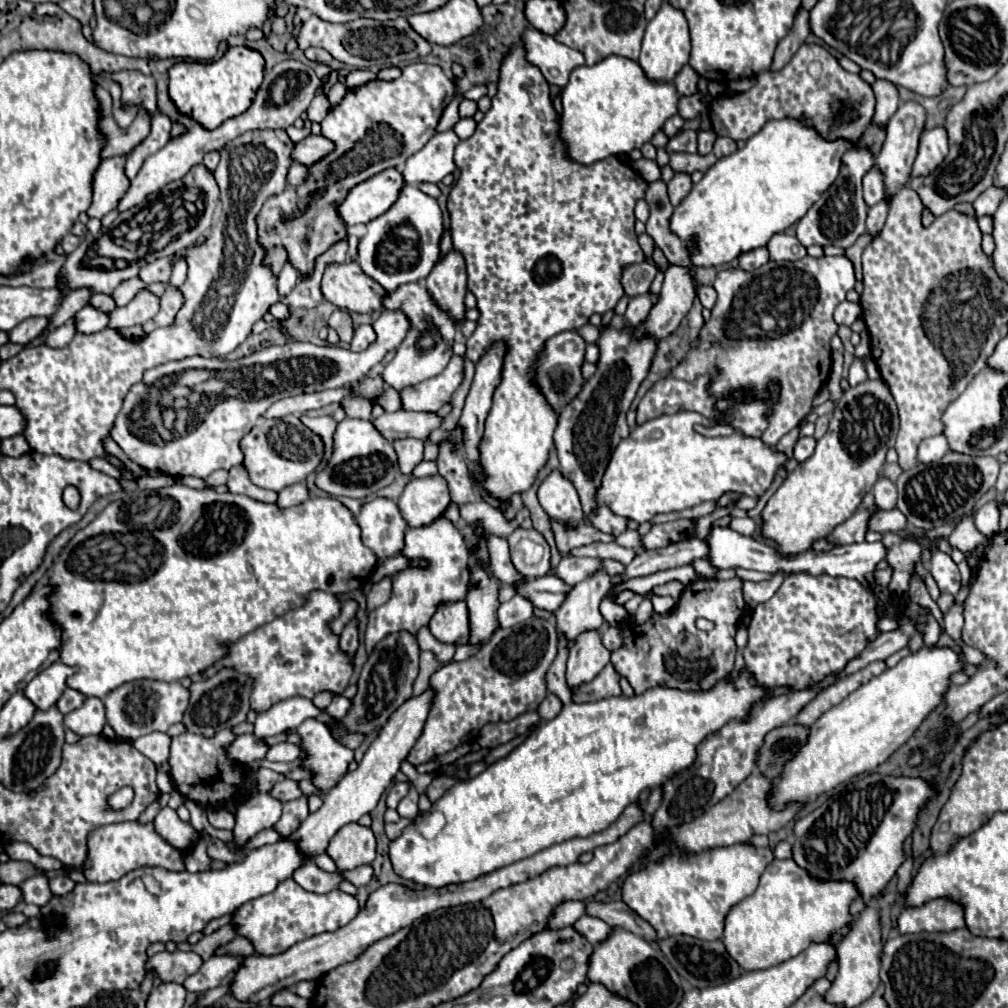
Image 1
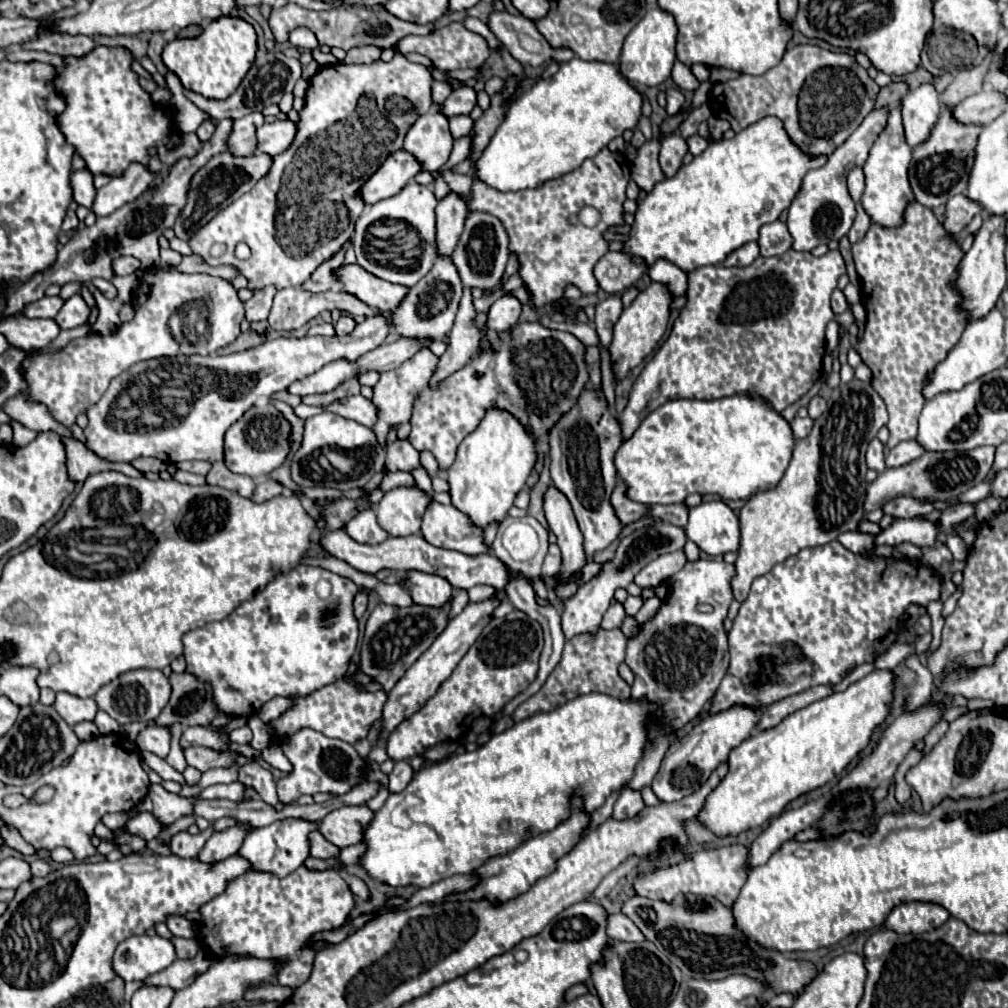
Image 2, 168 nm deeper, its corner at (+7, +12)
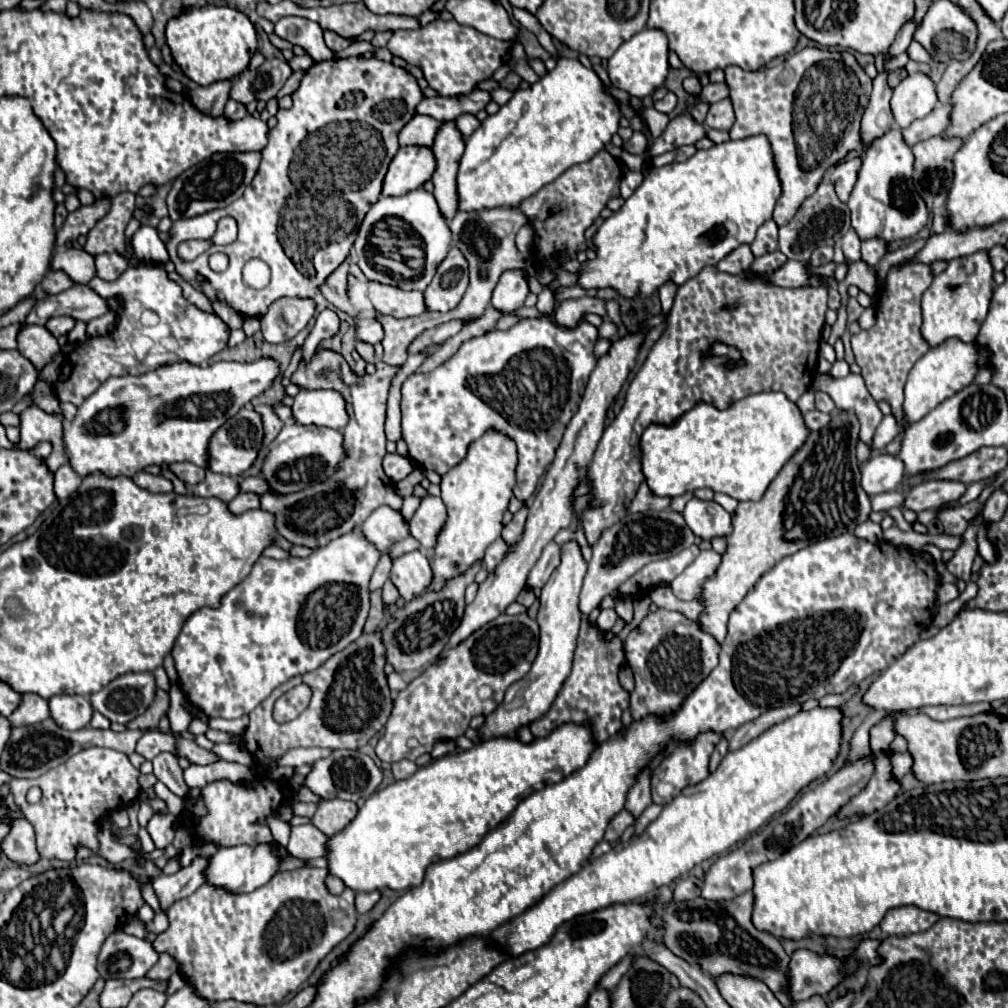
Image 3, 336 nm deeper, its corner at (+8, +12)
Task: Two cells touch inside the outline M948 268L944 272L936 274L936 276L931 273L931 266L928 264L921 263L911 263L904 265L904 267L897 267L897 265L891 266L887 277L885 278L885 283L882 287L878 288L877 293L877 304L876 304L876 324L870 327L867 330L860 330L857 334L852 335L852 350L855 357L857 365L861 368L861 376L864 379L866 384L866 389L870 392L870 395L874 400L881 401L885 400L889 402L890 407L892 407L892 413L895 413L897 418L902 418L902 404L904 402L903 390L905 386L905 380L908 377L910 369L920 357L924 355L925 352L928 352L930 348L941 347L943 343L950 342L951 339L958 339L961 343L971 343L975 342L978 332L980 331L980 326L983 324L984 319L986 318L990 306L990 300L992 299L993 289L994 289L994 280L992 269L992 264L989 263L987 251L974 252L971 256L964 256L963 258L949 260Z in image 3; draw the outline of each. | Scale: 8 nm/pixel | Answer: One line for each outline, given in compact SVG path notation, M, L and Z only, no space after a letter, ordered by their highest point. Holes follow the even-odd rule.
M987 251L974 252L971 256L949 260L948 268L933 276L932 283L925 289L921 297L921 339L927 347L941 347L951 339L958 339L961 343L975 342L980 326L986 318L992 299L994 280L992 264L989 263Z
M911 263L904 267L891 266L885 278L885 283L878 288L876 304L876 324L867 330L860 330L857 334L852 335L852 350L857 365L861 368L861 376L866 384L866 389L874 400L885 400L892 407L892 413L897 418L902 418L902 404L904 402L903 390L905 380L908 377L910 369L925 352L930 350L926 343L921 339L921 297L925 289L932 283L933 275L931 266L928 264Z

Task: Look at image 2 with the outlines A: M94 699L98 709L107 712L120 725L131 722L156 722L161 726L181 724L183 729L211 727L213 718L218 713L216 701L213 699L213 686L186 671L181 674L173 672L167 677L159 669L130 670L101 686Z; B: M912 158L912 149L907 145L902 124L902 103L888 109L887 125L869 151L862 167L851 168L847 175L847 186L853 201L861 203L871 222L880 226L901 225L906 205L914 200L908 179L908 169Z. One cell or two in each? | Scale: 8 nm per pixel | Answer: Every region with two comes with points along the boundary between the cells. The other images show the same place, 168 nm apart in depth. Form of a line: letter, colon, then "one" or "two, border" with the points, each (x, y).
A: two, border (168, 677), (171, 686), (169, 699), (155, 721)
B: two, border (862, 166), (864, 188), (859, 200), (860, 202)

